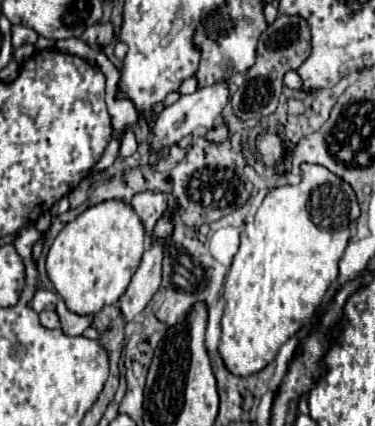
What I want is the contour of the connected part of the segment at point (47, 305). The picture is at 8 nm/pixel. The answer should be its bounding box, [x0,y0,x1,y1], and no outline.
[29,290,57,314]

